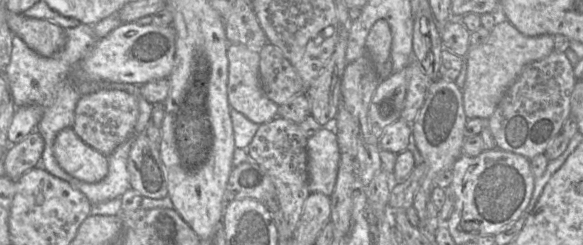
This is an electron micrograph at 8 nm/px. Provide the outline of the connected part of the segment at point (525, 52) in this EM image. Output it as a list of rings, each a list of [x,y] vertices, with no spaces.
[[[508,20],[496,23],[486,42],[470,46],[467,52],[467,73],[463,93],[467,119],[489,118],[500,100],[516,81],[526,65],[543,59],[554,51],[554,38],[543,34],[529,37],[521,33]]]

